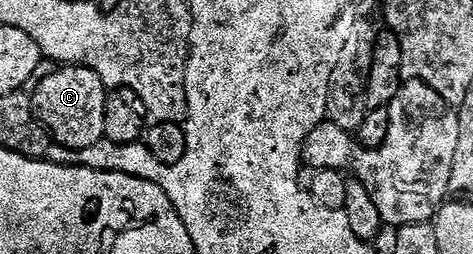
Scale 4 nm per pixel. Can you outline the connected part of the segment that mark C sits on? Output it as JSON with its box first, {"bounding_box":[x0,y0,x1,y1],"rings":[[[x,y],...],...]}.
{"bounding_box":[30,65,109,149],"rings":[[[66,65],[53,69],[56,70],[49,77],[40,77],[35,82],[37,93],[30,97],[30,101],[36,118],[52,134],[55,144],[65,145],[68,149],[94,147],[94,143],[105,138],[106,99],[109,90],[92,69],[81,65]]]}

